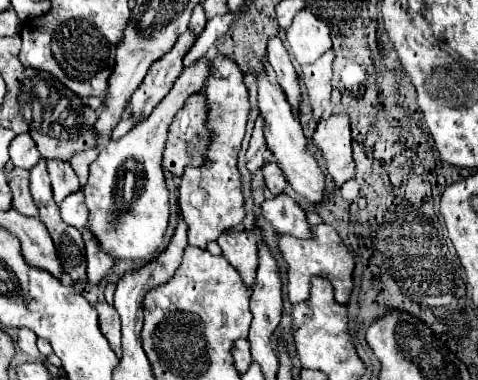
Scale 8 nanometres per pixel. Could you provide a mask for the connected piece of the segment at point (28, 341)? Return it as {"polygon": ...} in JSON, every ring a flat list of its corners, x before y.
{"polygon":[[20,329,18,331,18,347,32,359,40,359,40,351,36,347,36,335,30,329]]}

